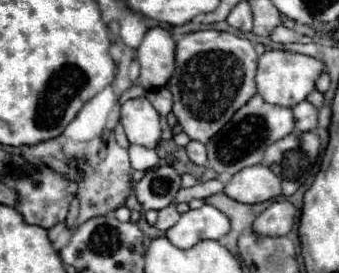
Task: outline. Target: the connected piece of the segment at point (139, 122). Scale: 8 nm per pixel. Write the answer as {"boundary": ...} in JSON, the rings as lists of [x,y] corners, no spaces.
{"boundary":[[[145,97],[129,99],[121,105],[121,125],[127,133],[129,143],[155,147],[161,139],[159,113]]]}

